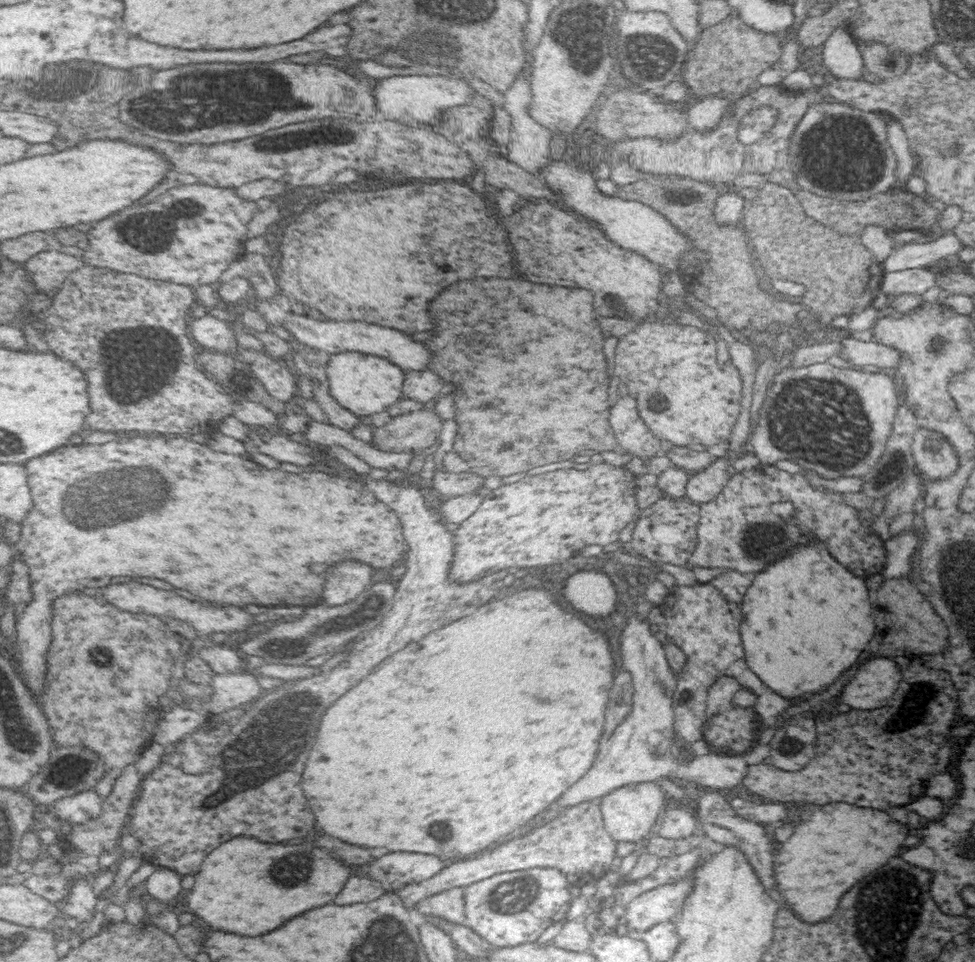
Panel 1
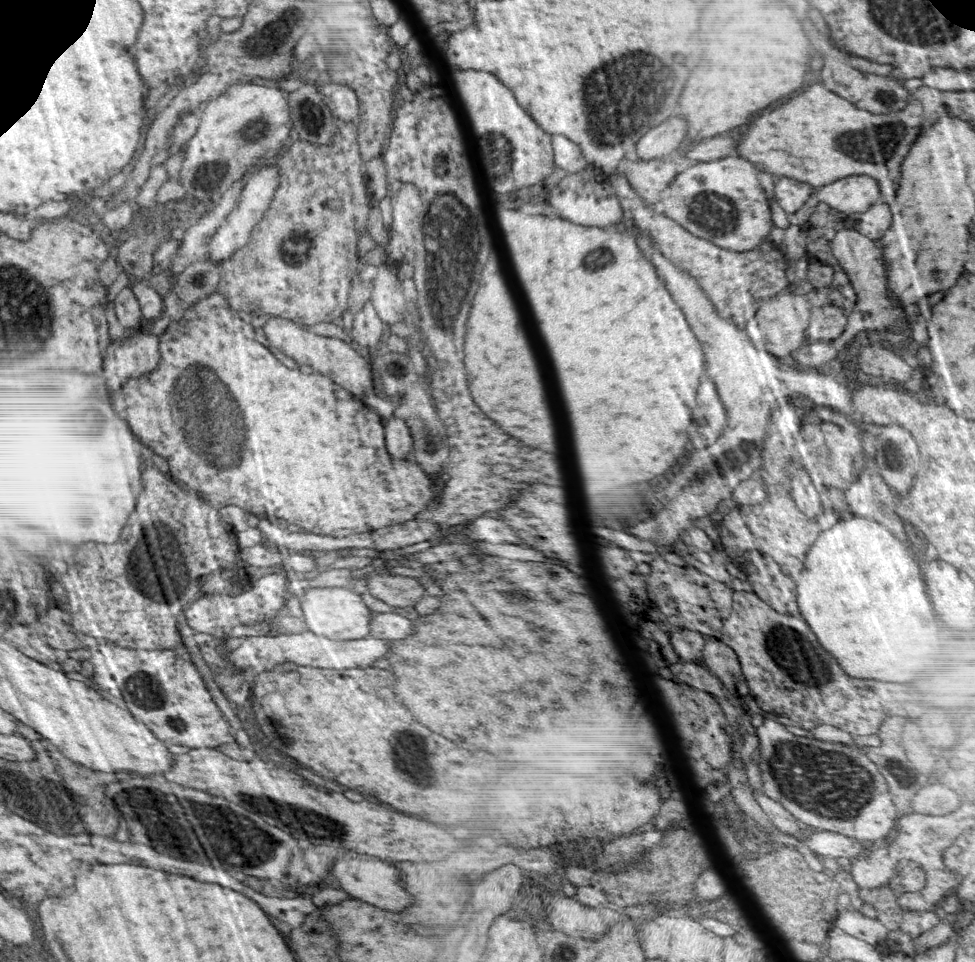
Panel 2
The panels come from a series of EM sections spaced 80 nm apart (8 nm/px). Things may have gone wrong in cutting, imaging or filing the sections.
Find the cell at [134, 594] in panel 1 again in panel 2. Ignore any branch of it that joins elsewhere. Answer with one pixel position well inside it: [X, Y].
[331, 357]

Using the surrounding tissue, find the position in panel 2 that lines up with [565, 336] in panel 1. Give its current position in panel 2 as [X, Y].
[577, 713]

